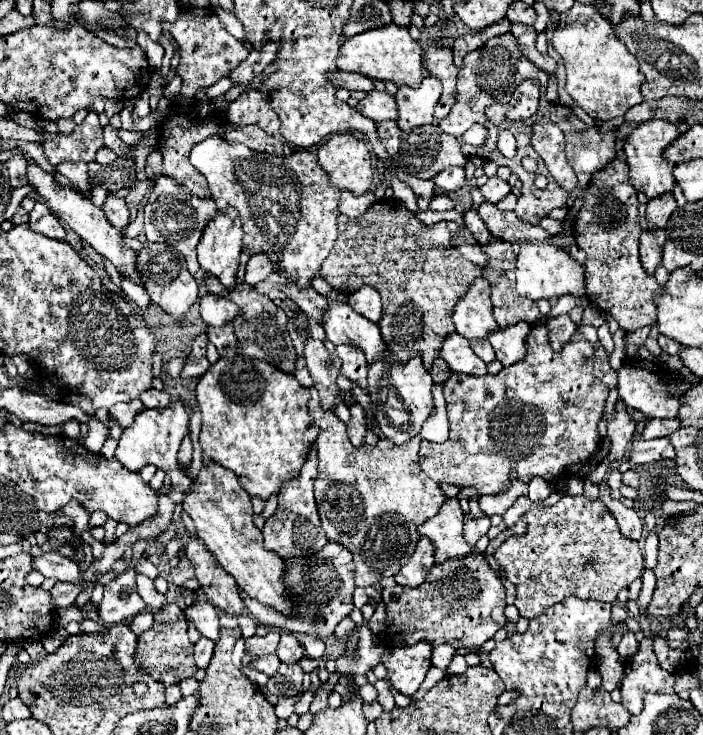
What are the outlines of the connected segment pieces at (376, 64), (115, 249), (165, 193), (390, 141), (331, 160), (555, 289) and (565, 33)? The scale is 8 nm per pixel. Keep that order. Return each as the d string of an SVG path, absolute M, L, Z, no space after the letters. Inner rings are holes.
M388 24L346 38L340 46L336 66L344 72L360 72L374 80L390 80L398 86L408 84L416 88L422 82L422 46L408 34L406 26Z
M26 156L26 178L28 178L28 184L34 186L34 190L44 198L44 204L48 208L52 208L54 214L58 214L58 218L68 224L80 238L84 238L98 254L106 256L122 274L126 274L128 278L132 278L136 284L140 284L140 278L138 278L138 272L136 272L136 260L134 260L134 250L124 250L120 246L120 240L122 236L118 234L118 230L106 220L104 212L100 208L96 208L88 198L80 196L78 192L74 192L70 186L60 186L56 180L54 180L54 174L52 172L46 172L38 166L38 162L30 156Z
M160 176L154 180L154 190L144 208L146 238L148 242L170 244L172 248L182 252L188 260L188 270L196 274L196 244L200 242L200 232L204 230L204 224L208 224L208 216L212 216L212 212L216 212L216 204L212 204L210 198L192 196L184 186L176 184L176 180Z
M386 120L386 122L378 122L378 138L384 144L386 152L390 154L390 158L396 162L396 166L406 172L412 174L416 178L424 178L430 180L434 174L438 174L440 170L448 168L448 166L464 166L468 162L466 156L462 156L460 152L460 142L444 132L404 132L400 130L400 126L396 124L396 120Z
M336 132L318 146L318 162L326 168L332 186L364 194L370 190L374 172L366 142L352 132Z
M522 242L520 254L516 260L516 290L520 296L530 300L552 298L552 296L584 296L584 270L576 260L562 248L550 242Z
M580 4L562 14L558 26L552 34L552 46L564 60L566 66L566 92L570 98L594 120L606 122L642 102L640 84L644 74L640 74L638 60L626 50L626 46L616 40L608 22L596 12L592 4Z

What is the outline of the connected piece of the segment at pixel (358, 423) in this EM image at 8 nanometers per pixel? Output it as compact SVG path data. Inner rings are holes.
M354 404L352 408L350 408L350 412L352 412L352 418L350 418L350 422L346 424L348 426L348 438L350 438L350 442L354 444L354 446L364 446L366 442L364 442L364 436L366 436L366 412L362 410L362 406L360 404Z

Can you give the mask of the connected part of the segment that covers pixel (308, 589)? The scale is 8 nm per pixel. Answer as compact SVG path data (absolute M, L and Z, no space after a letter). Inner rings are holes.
M328 542L320 552L300 558L294 556L290 560L286 560L286 570L284 570L284 586L288 596L292 598L292 604L296 604L296 616L284 616L280 612L276 612L274 608L268 608L256 600L252 600L242 588L238 588L242 602L248 610L248 614L262 626L268 628L282 628L288 632L304 632L304 634L312 634L316 638L328 638L334 634L336 624L346 618L354 604L352 604L352 592L354 592L354 562L352 562L352 554L348 552L348 548L344 548L342 544L336 542Z

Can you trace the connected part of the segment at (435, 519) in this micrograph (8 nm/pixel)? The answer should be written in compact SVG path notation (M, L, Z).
M446 498L440 512L432 516L432 520L426 520L416 530L418 534L424 534L434 544L434 556L436 564L442 564L448 558L466 556L468 552L474 552L476 548L466 544L462 538L462 520L464 514L460 510L460 504L456 498Z

